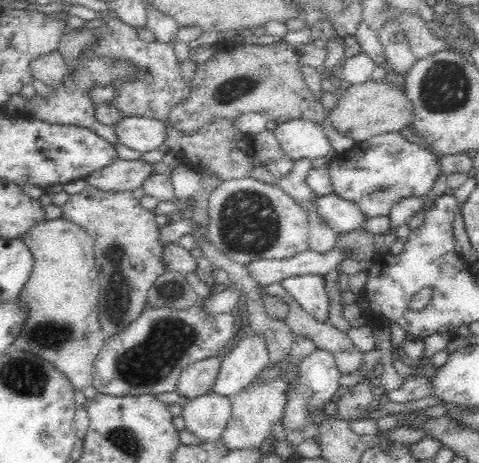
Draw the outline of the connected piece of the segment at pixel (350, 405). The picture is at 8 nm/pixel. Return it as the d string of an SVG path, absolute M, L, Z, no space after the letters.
M364 378L351 389L350 393L342 395L335 401L337 413L334 418L348 422L361 419L371 410L372 399L374 399L374 395L370 382Z

